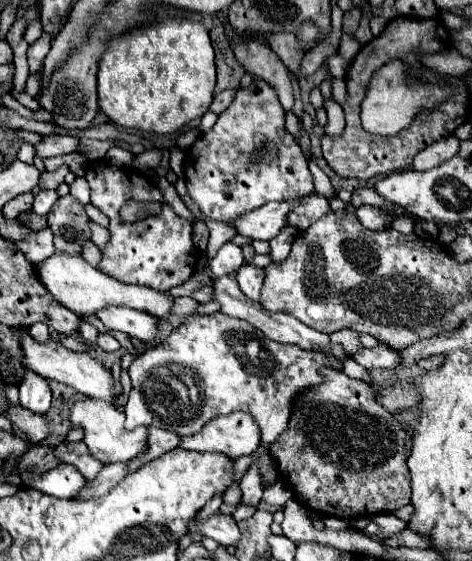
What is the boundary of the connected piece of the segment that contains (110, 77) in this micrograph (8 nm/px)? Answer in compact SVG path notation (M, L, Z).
M160 19L148 27L134 29L110 41L98 69L98 103L104 115L120 127L168 135L180 131L192 119L198 119L208 111L214 95L214 85L214 49L206 27L190 19Z

